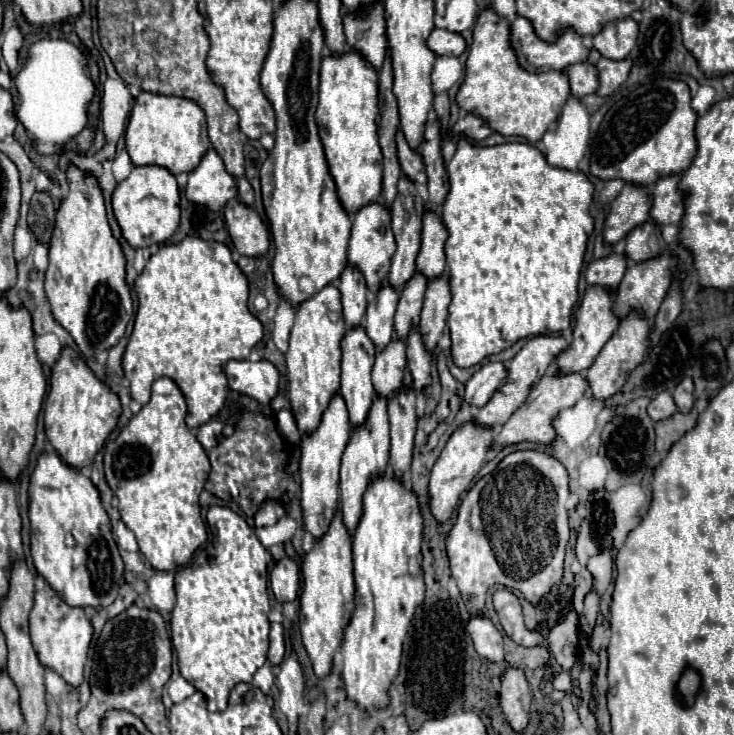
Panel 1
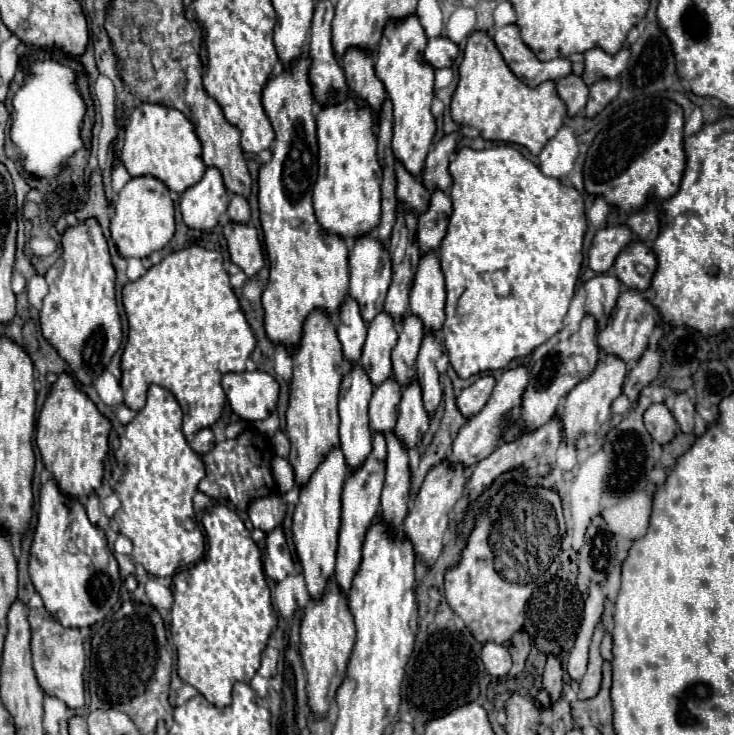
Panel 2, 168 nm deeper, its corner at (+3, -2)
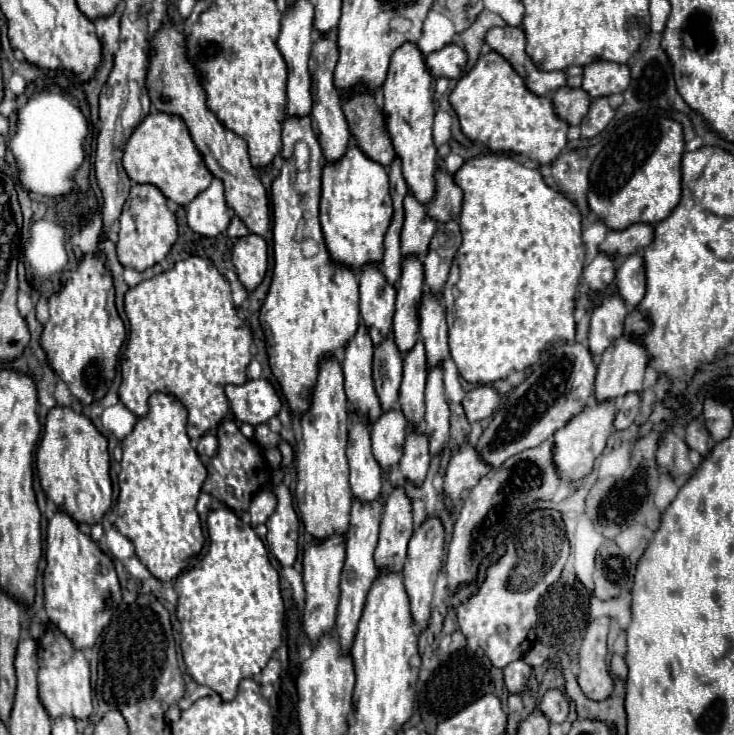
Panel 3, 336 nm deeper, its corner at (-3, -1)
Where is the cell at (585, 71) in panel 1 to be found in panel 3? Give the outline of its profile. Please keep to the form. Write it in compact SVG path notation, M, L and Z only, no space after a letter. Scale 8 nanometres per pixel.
M561 87L555 93L551 93L551 101L557 117L567 121L569 125L579 125L591 105L591 99L589 95L585 95L583 89L571 87Z

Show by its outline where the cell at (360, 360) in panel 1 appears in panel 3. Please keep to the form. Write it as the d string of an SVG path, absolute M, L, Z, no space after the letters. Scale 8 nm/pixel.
M351 413L351 431L349 431L349 485L351 493L361 503L373 503L381 497L381 467L377 465L371 453L371 437L367 423Z

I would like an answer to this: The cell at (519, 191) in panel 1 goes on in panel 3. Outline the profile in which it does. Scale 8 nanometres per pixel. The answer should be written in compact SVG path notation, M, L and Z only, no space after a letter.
M487 155L481 159L469 159L463 163L463 167L453 175L455 183L463 191L463 211L459 215L459 227L463 235L463 243L457 249L457 255L453 259L448 279L442 292L442 305L446 311L446 321L448 325L448 344L451 349L451 357L459 369L459 375L475 385L487 385L495 383L499 379L507 379L513 371L521 371L531 367L533 363L539 361L541 353L547 351L553 343L557 341L575 341L575 319L573 319L573 303L575 303L575 293L579 285L579 277L585 267L585 253L583 253L583 241L581 241L581 215L579 209L561 193L551 189L541 173L537 169L527 169L513 161L511 157L505 155Z

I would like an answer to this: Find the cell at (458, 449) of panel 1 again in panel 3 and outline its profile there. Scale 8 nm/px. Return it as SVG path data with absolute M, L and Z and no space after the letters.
M427 519L413 533L413 537L409 541L407 561L405 561L405 569L403 569L403 583L405 583L405 591L409 595L413 625L417 625L419 631L425 631L429 627L433 587L435 587L435 579L437 579L437 573L443 563L443 543L445 543L445 533L443 533L443 525L439 519Z

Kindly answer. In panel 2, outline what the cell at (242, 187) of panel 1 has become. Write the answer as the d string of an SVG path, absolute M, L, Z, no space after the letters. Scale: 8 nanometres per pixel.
M233 194L227 212L229 212L229 218L233 222L247 224L249 222L249 204L247 204L247 198L245 196L239 196L239 194Z

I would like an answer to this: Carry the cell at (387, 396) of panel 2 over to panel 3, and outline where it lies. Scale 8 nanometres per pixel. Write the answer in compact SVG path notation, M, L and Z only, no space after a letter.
M399 409L381 413L381 417L371 425L373 457L379 463L381 471L389 473L399 467L405 435L407 435L407 419Z

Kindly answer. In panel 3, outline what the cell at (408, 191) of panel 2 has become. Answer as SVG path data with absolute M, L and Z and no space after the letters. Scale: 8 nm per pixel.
M407 195L405 225L401 231L401 253L425 257L425 251L429 249L429 239L433 237L435 229L437 223L427 215L425 207L413 195Z

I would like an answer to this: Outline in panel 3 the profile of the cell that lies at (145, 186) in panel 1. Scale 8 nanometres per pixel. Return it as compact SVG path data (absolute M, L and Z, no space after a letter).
M133 185L129 199L125 201L123 213L119 217L119 241L117 241L117 257L123 267L135 269L143 273L155 263L163 261L177 241L177 221L175 213L169 211L167 199L155 185Z

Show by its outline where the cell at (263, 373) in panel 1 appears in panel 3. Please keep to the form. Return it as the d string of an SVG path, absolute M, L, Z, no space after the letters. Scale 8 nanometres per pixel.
M265 379L247 381L243 385L227 385L225 395L237 421L253 427L267 423L281 409L281 399L273 385Z

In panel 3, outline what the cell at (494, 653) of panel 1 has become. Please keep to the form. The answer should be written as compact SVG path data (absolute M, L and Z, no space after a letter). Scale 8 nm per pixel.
M513 661L503 669L505 675L505 685L509 689L509 693L513 695L521 695L527 687L529 687L529 679L531 679L531 667L527 663Z

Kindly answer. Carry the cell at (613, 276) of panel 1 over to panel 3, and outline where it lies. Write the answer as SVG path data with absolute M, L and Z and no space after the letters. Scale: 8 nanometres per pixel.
M605 297L603 303L591 313L591 331L589 331L589 351L593 357L599 357L615 339L623 335L625 315L629 313L627 305L617 297Z

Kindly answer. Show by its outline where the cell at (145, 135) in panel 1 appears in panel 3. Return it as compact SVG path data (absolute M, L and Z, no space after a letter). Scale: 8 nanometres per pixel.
M161 111L149 113L145 121L133 131L123 149L121 161L131 181L155 185L169 201L181 207L191 203L213 181L213 175L207 171L199 151L195 149L183 119Z

